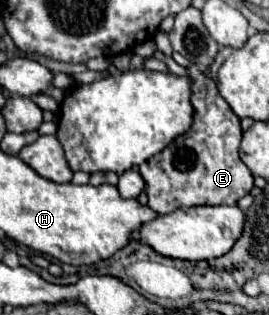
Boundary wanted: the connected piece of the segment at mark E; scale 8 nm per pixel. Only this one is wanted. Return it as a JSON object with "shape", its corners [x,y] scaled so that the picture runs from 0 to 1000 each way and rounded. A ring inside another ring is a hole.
{"shape":[[[784,251],[784,302],[762,283],[747,289],[717,276],[710,333],[725,346],[710,410],[688,429],[658,435],[643,454],[628,454],[599,479],[591,511],[576,498],[576,524],[517,530],[517,549],[539,568],[539,613],[554,625],[554,657],[576,676],[636,676],[651,663],[725,657],[725,651],[874,651],[881,632],[911,625],[941,594],[941,556],[888,505],[888,454],[896,454],[888,371],[859,352],[844,321],[807,295],[792,251]]]}

